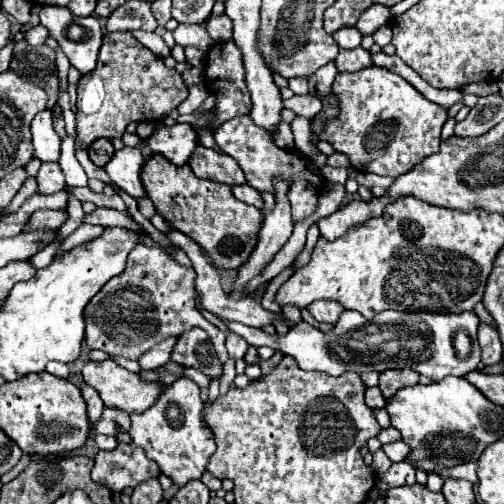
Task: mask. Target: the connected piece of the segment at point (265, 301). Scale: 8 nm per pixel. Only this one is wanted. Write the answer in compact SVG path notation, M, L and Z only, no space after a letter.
M294 261L292 262L291 265L289 265L287 268L285 268L280 274L278 274L275 278L273 278L271 280L271 282L268 285L268 288L266 290L266 293L263 296L263 299L261 301L261 305L264 309L268 310L268 311L272 311L272 313L276 313L276 315L280 315L281 313L281 306L275 301L275 295L278 291L278 289L281 287L281 285L286 282L290 276L293 273L292 270L292 265L293 265Z

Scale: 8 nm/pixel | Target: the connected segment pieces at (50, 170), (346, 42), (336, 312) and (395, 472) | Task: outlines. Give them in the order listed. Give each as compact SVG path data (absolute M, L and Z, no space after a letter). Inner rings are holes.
M42 163L38 175L38 193L42 195L50 195L56 191L62 191L66 187L66 179L64 179L64 171L58 163Z
M354 25L352 27L342 27L342 29L334 31L332 37L344 49L354 49L354 47L358 47L362 43L362 33Z
M316 301L308 305L308 311L314 315L316 321L320 323L336 323L336 319L340 317L340 313L344 311L344 307L336 301Z
M404 461L393 463L386 473L378 477L376 486L386 492L385 486L393 488L414 483L416 483L415 469L410 463Z

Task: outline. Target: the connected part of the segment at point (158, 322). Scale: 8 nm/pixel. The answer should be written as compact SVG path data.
M142 243L136 245L128 255L124 273L112 277L84 309L88 347L102 349L108 355L138 359L160 341L168 337L180 337L192 327L202 327L208 331L212 343L216 345L216 355L224 365L228 361L224 333L204 319L196 309L192 287L194 277L196 273L192 269L178 265L166 251L158 247L146 247Z

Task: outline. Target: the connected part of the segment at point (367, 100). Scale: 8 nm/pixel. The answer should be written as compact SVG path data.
M372 65L356 73L338 73L332 91L340 97L340 115L328 123L320 139L346 153L356 171L398 177L420 163L420 159L438 151L448 109L428 103L420 91L386 67Z

